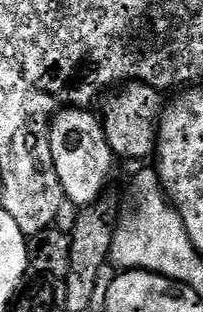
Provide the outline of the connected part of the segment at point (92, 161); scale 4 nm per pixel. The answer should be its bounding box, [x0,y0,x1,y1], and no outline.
[50,108,116,208]

